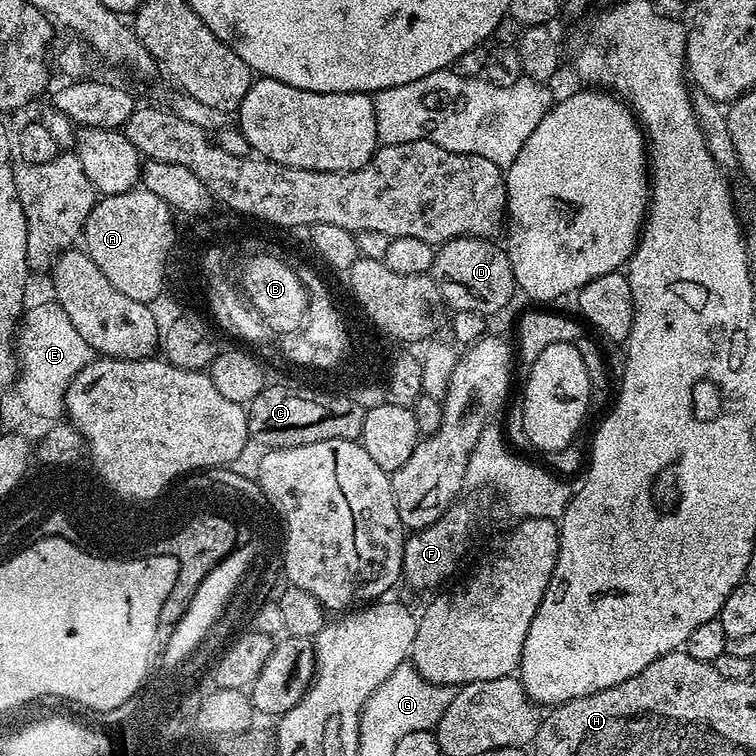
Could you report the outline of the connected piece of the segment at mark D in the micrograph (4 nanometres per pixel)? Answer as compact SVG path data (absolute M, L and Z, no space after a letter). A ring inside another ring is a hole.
M459 236L453 240L447 240L446 243L435 249L430 275L435 280L444 303L449 309L457 312L474 310L475 312L491 314L491 312L502 311L511 302L512 295L517 295L518 289L516 279L512 273L512 263L507 251L501 245L499 248L495 244L496 242L495 239L482 236Z

